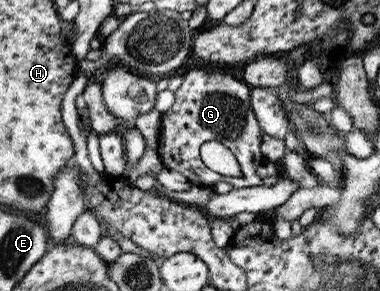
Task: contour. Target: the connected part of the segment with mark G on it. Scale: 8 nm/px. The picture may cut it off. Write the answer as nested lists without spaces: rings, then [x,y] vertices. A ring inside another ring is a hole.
[[[194,69],[182,76],[181,85],[173,94],[173,103],[159,117],[158,153],[164,168],[175,170],[187,178],[192,185],[202,184],[211,188],[215,182],[227,182],[234,189],[260,184],[256,166],[268,162],[261,155],[262,130],[249,106],[250,86],[227,74],[215,74],[209,70]],[[215,140],[231,152],[240,174],[223,176],[209,170],[200,160],[201,144]]]

